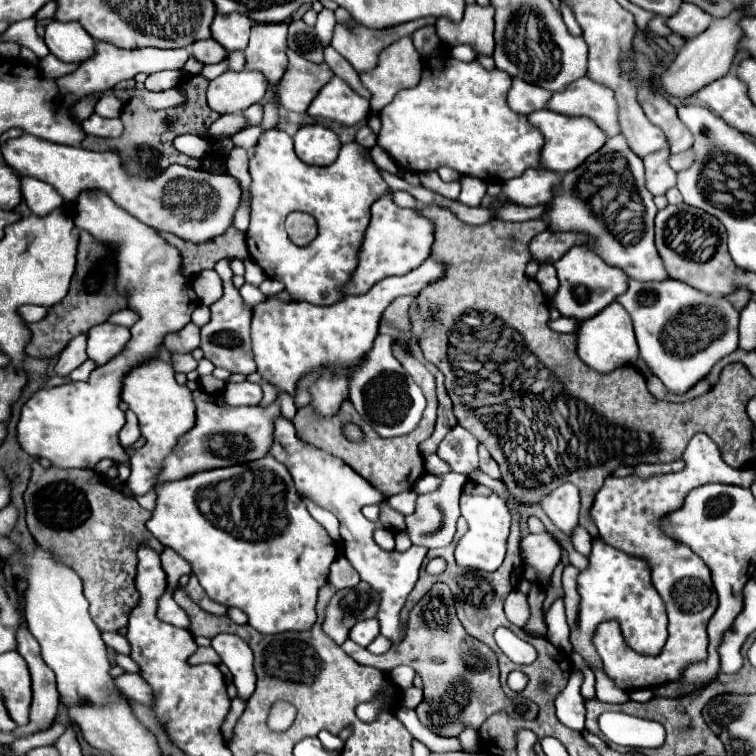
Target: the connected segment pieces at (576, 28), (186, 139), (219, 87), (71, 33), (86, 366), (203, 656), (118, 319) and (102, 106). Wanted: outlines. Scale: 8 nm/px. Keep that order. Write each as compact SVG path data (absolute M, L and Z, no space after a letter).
M565 3L560 4L560 11L563 17L563 21L566 24L570 33L574 36L582 35L581 27L579 26L578 22L576 21L573 12L571 11L570 7Z
M191 134L176 137L173 146L181 153L194 158L202 158L211 151L209 142Z
M226 71L216 77L208 91L208 105L218 113L240 113L258 103L268 89L268 81L260 71Z
M52 21L46 25L44 41L52 55L64 63L82 63L94 55L94 39L76 21Z
M88 359L88 361L84 361L78 369L74 369L74 371L70 373L70 379L74 379L74 381L86 381L88 375L90 375L94 369L96 369L96 365L92 365L92 361Z
M211 646L198 647L196 652L188 659L190 665L199 665L204 663L218 665L220 657Z
M122 309L118 313L112 313L112 317L108 319L114 325L124 325L124 327L132 327L138 321L138 313L132 309Z
M102 97L95 105L94 112L106 118L117 118L122 113L123 104L116 97Z

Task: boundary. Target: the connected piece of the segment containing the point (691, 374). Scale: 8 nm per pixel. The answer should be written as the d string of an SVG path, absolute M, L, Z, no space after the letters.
M628 281L628 291L616 299L632 317L640 357L672 393L684 393L696 385L726 355L738 349L740 313L726 297L706 295L690 285L664 281Z

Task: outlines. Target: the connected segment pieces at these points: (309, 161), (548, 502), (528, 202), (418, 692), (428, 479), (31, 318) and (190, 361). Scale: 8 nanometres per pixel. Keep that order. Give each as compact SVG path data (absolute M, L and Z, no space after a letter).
M304 125L294 135L294 149L306 165L332 165L342 143L338 135L324 125Z
M562 483L544 497L542 509L558 529L564 529L564 533L570 535L578 523L580 491L572 483Z
M528 169L524 175L502 183L508 201L524 207L546 205L552 199L552 189L560 185L560 177L550 169Z
M410 687L406 691L402 691L402 705L404 707L410 707L410 709L416 709L422 701L422 689L416 689L416 687Z
M424 475L424 477L420 477L418 479L418 483L416 483L416 487L414 487L414 491L416 493L430 493L430 491L436 491L440 487L440 479L436 477L436 475Z
M22 305L18 309L20 317L26 321L26 323L36 323L40 319L46 317L46 307L40 307L40 305Z
M176 353L172 355L172 365L176 373L190 373L198 367L198 361L190 353Z

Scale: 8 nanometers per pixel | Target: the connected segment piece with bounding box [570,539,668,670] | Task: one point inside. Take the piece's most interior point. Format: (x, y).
(617, 586)

